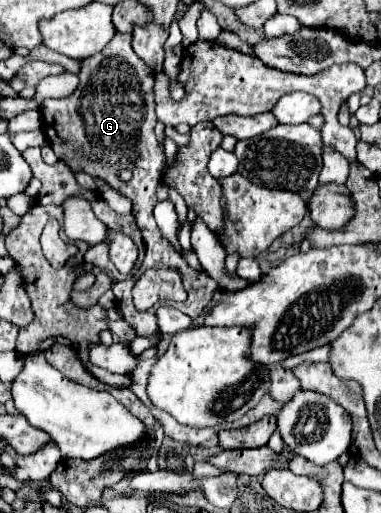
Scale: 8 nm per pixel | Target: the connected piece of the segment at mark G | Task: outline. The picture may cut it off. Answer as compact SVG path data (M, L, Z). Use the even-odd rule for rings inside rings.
M115 34L113 42L109 42L99 54L83 60L83 68L79 74L79 88L61 100L45 98L39 112L43 114L43 132L49 138L51 148L57 158L67 166L83 162L83 170L91 176L107 180L113 188L125 194L133 202L133 216L143 234L145 242L145 260L143 266L125 282L113 284L113 294L117 298L117 306L127 324L131 324L137 336L155 338L161 336L155 312L160 305L155 304L147 312L139 312L131 300L133 282L151 268L175 268L183 278L183 286L189 294L183 304L183 312L189 316L203 316L209 312L219 300L223 290L217 282L205 272L193 270L179 252L159 234L157 224L153 220L153 206L157 204L157 188L161 184L161 172L165 168L163 146L155 136L155 102L153 102L153 70L135 54L131 48L131 34ZM131 170L131 182L121 182L119 172Z

